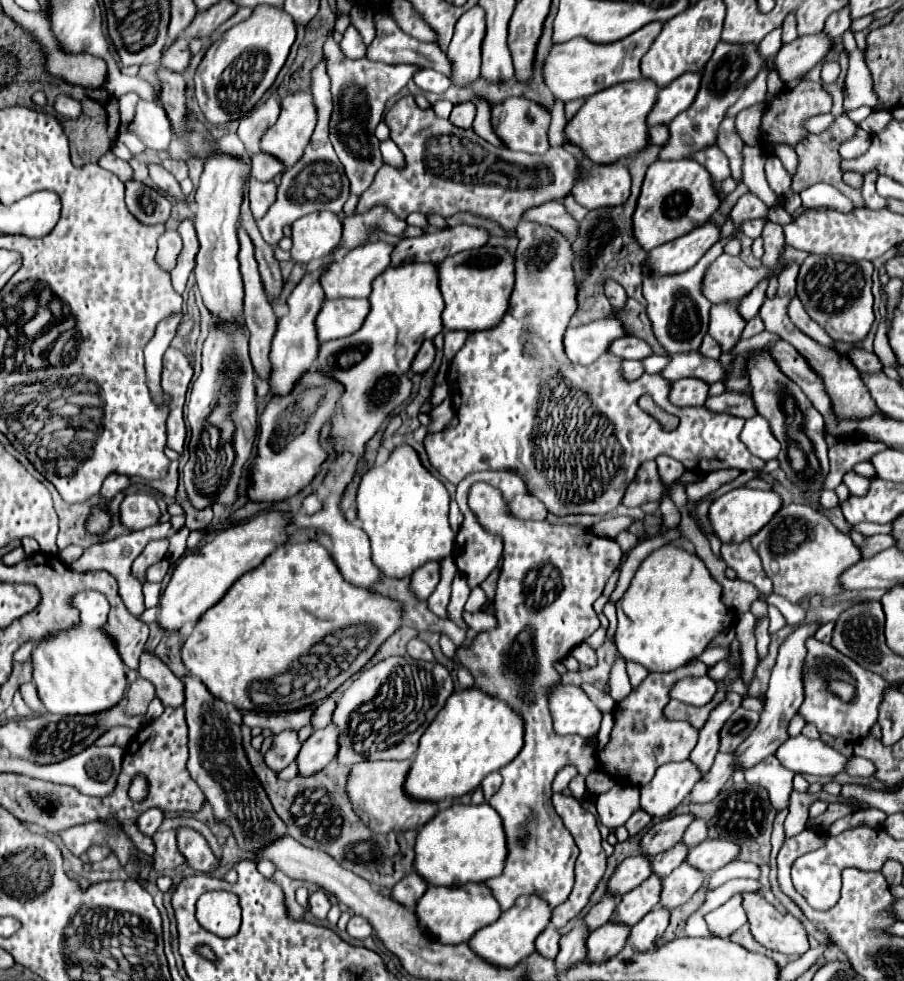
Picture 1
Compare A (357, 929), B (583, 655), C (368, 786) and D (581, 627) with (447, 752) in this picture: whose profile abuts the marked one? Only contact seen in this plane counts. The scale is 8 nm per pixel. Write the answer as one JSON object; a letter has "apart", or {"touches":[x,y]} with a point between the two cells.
{"A":"apart","B":"apart","C":{"touches":[412,795]},"D":{"touches":[511,709]}}

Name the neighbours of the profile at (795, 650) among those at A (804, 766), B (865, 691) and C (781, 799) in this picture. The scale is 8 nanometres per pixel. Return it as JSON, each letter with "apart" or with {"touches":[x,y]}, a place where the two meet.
{"A":{"touches":[781,744]},"B":{"touches":[803,673]},"C":{"touches":[759,762]}}

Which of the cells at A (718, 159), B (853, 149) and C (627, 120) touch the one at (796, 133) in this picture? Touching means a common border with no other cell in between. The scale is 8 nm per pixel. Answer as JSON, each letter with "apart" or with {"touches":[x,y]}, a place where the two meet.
{"A":"apart","B":"apart","C":"apart"}

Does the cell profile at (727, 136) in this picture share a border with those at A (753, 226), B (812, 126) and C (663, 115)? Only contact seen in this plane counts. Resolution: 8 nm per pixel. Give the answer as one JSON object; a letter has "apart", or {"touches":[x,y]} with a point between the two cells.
{"A":"apart","B":"apart","C":"apart"}

